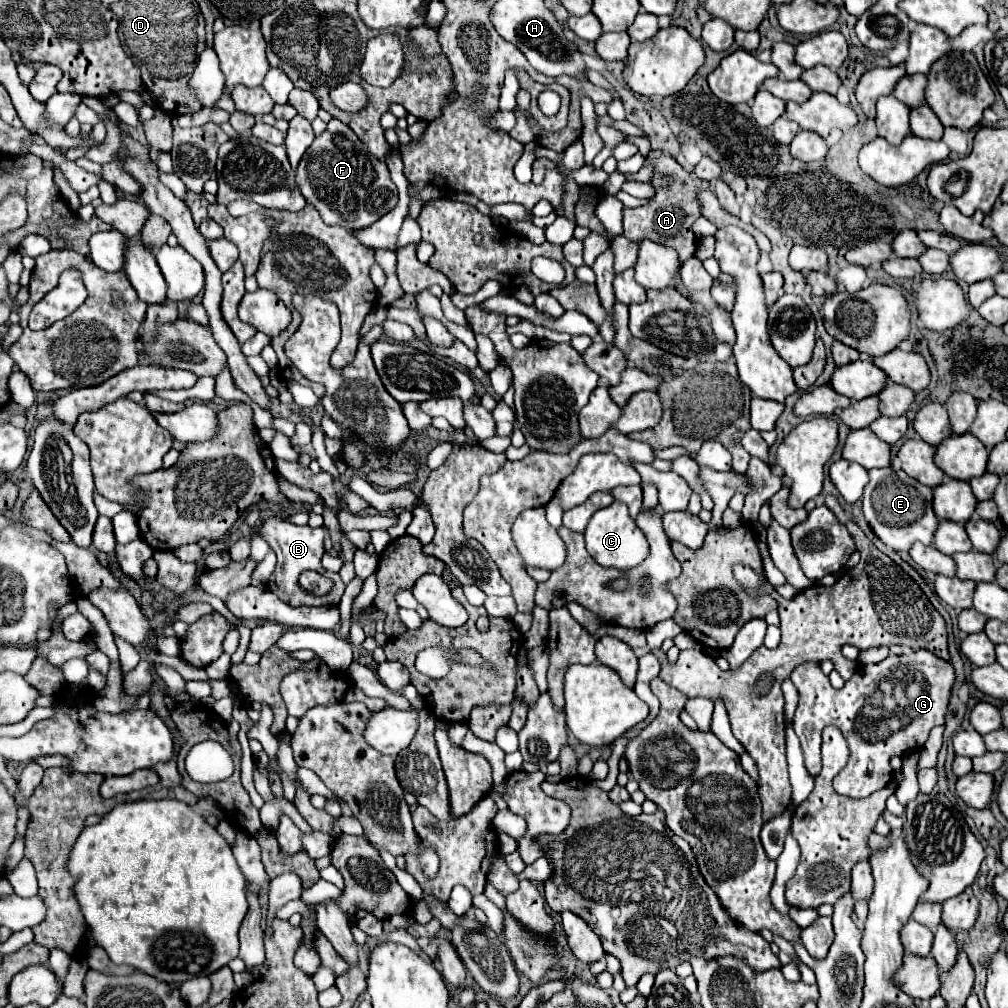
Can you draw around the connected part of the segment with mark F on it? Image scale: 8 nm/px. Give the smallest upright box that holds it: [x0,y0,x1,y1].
[297,118,397,232]

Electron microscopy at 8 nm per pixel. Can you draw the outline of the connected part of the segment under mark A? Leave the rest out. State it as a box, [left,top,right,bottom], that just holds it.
[623,151,709,262]

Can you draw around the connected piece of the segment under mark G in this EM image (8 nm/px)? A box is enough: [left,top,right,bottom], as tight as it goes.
[789,650,955,798]

